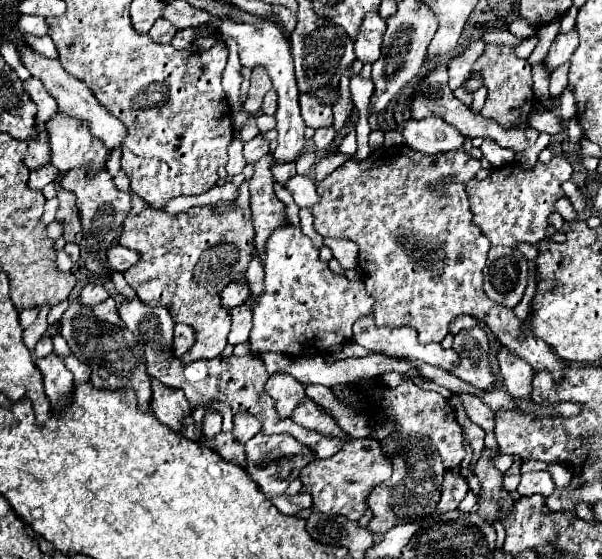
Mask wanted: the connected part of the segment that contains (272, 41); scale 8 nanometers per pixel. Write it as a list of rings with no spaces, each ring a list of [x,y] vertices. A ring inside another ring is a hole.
[[[221,17],[221,25],[219,25],[219,33],[221,35],[229,35],[237,41],[239,47],[239,59],[243,67],[263,67],[267,71],[267,75],[273,81],[273,89],[277,91],[279,97],[279,107],[277,107],[277,149],[273,151],[275,163],[291,163],[297,159],[297,155],[301,153],[301,149],[305,147],[305,139],[303,139],[303,131],[305,131],[305,123],[301,119],[299,113],[299,91],[297,91],[297,83],[295,83],[295,69],[293,69],[293,57],[289,51],[289,41],[287,37],[277,29],[275,23],[267,21],[267,19],[257,19],[255,23],[237,23],[233,17]]]

